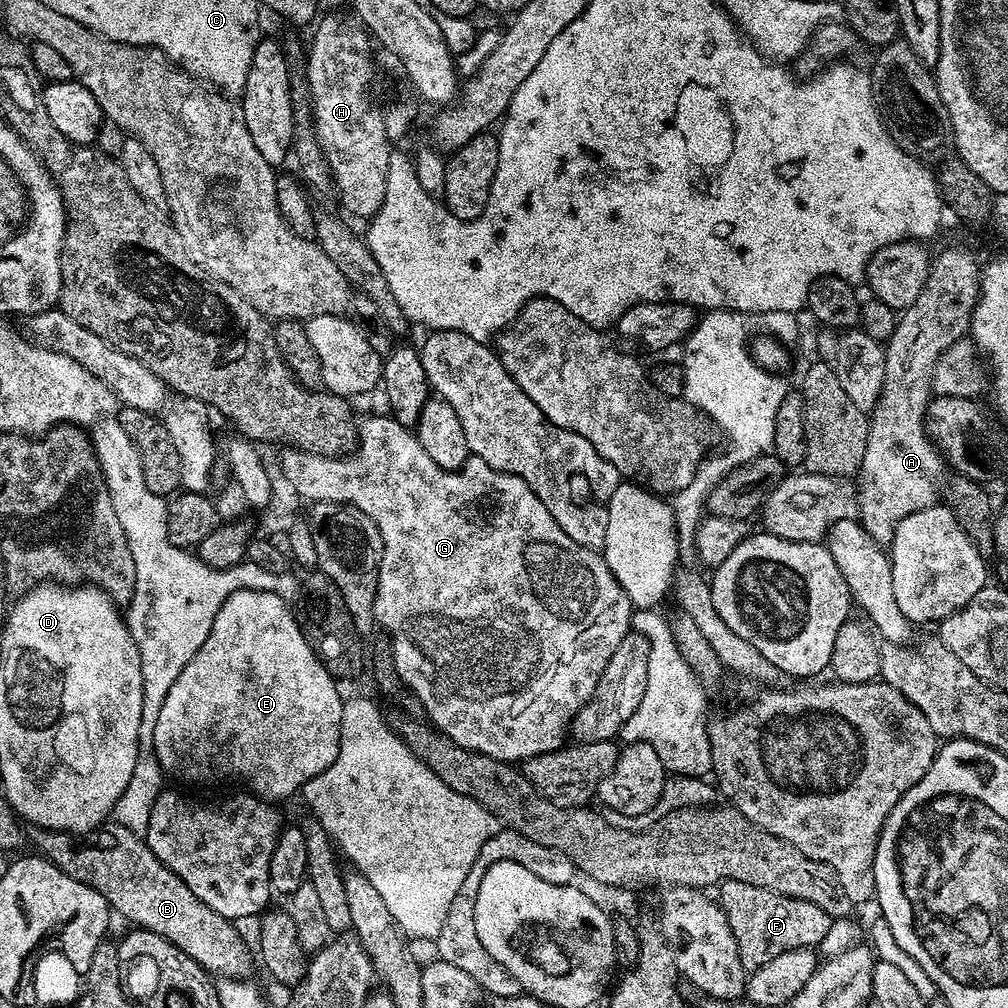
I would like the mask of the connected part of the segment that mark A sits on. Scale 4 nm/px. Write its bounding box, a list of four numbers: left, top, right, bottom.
[858,316,969,545]

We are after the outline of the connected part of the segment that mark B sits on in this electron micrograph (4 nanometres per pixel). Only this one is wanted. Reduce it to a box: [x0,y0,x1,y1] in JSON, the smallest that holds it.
[30,822,254,977]

